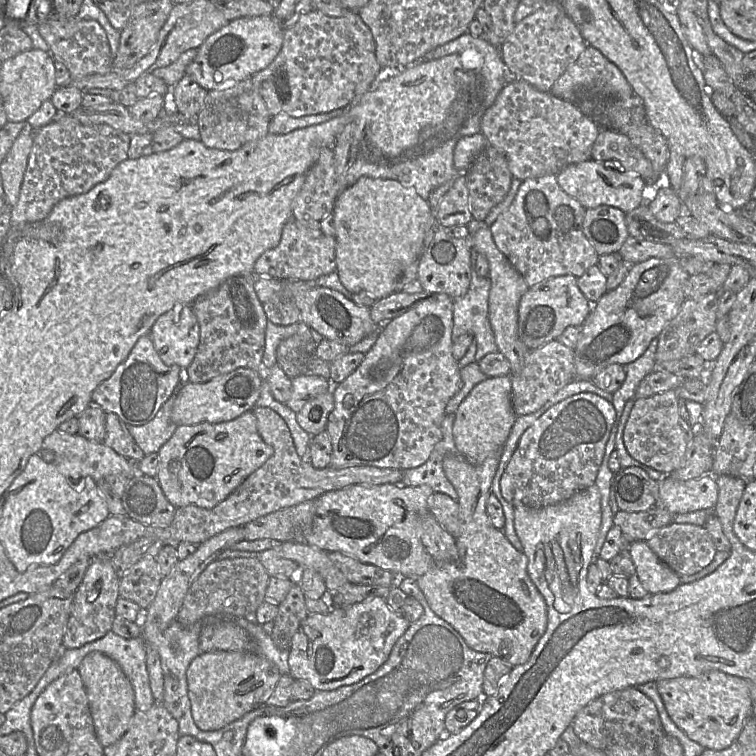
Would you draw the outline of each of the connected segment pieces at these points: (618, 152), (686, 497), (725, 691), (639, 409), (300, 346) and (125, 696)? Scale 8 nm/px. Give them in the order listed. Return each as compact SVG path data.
M610 128L601 129L592 147L591 159L639 175L646 183L653 183L657 178L651 162L631 143L627 134Z
M713 474L681 481L663 475L658 484L658 498L654 507L664 508L673 515L698 510L713 511L718 499L718 487Z
M718 670L697 677L679 676L658 680L656 685L673 722L691 740L706 749L728 748L738 739L746 718L752 715L750 683Z
M674 390L636 399L623 430L624 445L636 461L663 474L671 474L684 462L693 431L679 414L679 399Z
M298 334L285 338L277 349L277 364L291 379L309 375L310 370L322 361L316 356L315 347L314 340L306 342Z
M101 652L87 654L77 670L85 687L97 739L104 748L108 747L131 725L136 712L133 687L119 664Z

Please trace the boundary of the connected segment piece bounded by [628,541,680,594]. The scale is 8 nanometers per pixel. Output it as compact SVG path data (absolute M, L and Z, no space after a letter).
M646 541L630 543L628 554L635 565L635 576L649 594L668 593L680 585L680 576L656 556Z

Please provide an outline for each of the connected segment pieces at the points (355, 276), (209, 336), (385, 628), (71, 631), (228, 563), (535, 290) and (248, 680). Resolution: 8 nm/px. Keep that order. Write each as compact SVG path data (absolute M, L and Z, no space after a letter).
M361 177L353 185L348 186L342 192L340 192L335 200L332 214L334 217L334 237L336 241L336 272L342 285L352 294L365 291L376 301L385 298L395 292L402 292L403 287L401 287L400 279L407 267L409 267L416 260L419 260L422 253L424 252L423 240L425 233L430 227L434 225L435 217L433 210L436 209L431 210L427 201L418 195L413 187L406 187L400 181L393 179Z
M254 273L230 277L191 304L199 324L200 341L192 363L184 370L185 382L207 382L238 368L265 371L262 359L268 319L255 293L254 280Z
M378 596L347 606L333 607L325 614L309 613L292 639L288 654L290 675L294 679L308 681L317 691L334 690L357 683L387 661L395 643L410 624L402 614L390 608L385 598Z
M110 555L98 556L91 560L83 580L72 596L72 606L63 637L63 647L80 648L105 636L112 630L117 616L115 608L119 595L120 578L116 574Z
M239 557L211 562L191 584L177 621L191 626L212 615L253 617L264 602L270 575L257 558Z
M572 275L556 276L529 287L518 306L519 337L530 350L539 349L557 340L567 327L581 327L591 306L577 285L577 277Z
M255 652L202 653L191 662L186 673L188 697L195 724L202 731L216 731L261 705L266 705L266 700L281 675L271 660Z

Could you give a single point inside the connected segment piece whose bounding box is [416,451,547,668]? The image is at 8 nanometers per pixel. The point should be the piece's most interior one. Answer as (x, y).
(487, 595)

